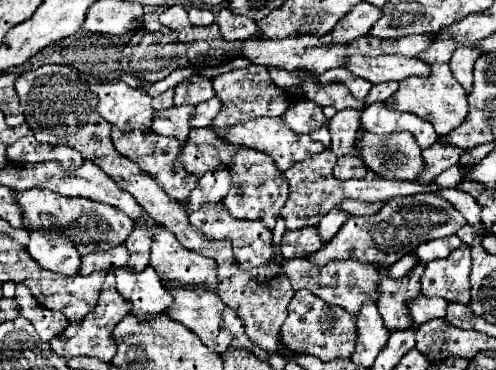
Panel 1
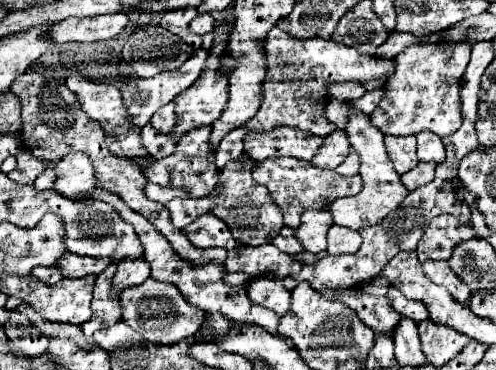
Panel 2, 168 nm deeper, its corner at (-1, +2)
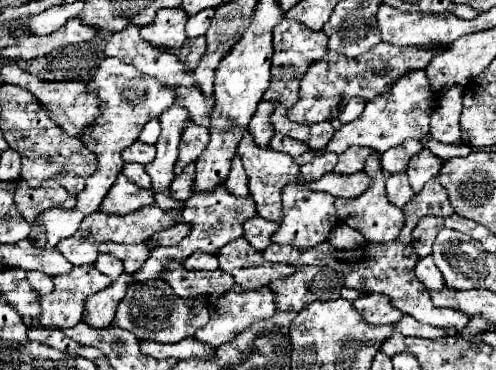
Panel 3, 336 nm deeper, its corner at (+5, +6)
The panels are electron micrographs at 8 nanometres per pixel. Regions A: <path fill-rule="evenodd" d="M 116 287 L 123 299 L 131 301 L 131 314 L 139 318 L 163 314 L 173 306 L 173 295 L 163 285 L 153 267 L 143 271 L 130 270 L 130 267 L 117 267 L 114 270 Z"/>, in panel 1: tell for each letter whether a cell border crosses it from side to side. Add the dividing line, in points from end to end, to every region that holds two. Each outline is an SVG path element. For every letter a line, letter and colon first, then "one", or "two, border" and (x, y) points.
A: one

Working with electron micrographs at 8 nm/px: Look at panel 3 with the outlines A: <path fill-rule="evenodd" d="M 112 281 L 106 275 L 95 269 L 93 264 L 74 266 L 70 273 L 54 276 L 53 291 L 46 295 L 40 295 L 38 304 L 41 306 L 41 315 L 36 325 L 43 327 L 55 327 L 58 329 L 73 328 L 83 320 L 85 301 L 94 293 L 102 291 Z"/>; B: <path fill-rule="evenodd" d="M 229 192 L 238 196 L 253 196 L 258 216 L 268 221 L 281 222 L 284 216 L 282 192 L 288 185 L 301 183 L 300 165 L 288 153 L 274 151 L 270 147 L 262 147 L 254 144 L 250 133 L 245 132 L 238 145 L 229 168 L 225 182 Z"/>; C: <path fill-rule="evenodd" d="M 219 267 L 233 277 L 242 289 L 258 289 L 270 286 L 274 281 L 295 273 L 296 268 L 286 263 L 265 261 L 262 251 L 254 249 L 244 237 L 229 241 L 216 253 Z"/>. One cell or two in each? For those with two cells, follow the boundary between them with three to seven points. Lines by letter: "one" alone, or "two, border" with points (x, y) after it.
A: one
B: two, border (238, 151), (245, 172), (250, 193)
C: one

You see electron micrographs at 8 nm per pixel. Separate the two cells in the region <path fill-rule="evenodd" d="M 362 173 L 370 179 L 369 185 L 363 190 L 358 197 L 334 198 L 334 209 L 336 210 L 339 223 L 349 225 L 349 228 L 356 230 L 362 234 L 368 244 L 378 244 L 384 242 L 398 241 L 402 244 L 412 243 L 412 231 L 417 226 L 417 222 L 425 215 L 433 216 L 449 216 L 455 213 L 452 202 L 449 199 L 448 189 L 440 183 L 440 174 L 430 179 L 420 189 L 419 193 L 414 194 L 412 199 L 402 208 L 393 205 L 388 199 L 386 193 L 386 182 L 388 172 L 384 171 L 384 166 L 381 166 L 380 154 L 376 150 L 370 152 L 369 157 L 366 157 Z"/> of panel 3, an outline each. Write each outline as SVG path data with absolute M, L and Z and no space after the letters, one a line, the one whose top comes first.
M372 150L369 157L366 157L364 166L362 166L362 173L365 173L365 176L370 179L369 185L366 186L363 193L353 198L334 198L334 209L338 222L349 225L349 228L362 234L368 244L396 241L402 225L404 225L404 213L402 208L393 205L388 199L386 193L388 172L384 171L384 166L381 166L378 151Z
M440 174L430 179L414 194L405 206L402 207L404 213L404 225L397 237L397 241L402 244L412 243L412 231L417 226L417 222L425 215L449 216L455 213L452 202L449 199L448 189L440 183Z

